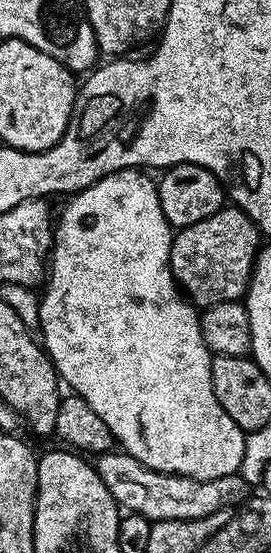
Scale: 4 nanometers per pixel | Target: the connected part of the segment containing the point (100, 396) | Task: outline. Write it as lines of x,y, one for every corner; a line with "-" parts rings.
124,168
118,172
107,174
99,178
91,186
87,186
81,192
74,192
64,201
61,208
61,216
56,217
53,229
53,247
47,261
47,275
43,281
43,289
39,299
39,325
41,327
40,339
47,355
52,360
57,375
60,379
70,384
72,391
103,418
103,422
109,424
109,429
114,441
131,456
148,464
151,470
162,472
168,476
186,476
196,480
210,480
211,478
223,478
240,473
243,462
243,446
246,433
242,432
227,410
219,406
219,398
215,398
215,390
211,390
211,362
213,356
209,347
203,342
201,333
201,317
198,309
179,291
179,285
173,278
173,271
169,265
169,247
173,245
174,229
169,227
167,218
163,214
163,206
159,206
159,194
157,193
157,180
152,175
135,168

